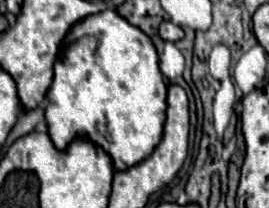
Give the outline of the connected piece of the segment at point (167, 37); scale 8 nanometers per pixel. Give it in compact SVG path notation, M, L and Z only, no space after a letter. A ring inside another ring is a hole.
M162 21L160 27L158 27L158 33L160 33L160 37L164 41L178 41L178 39L182 39L185 35L178 25L174 25L170 21Z

